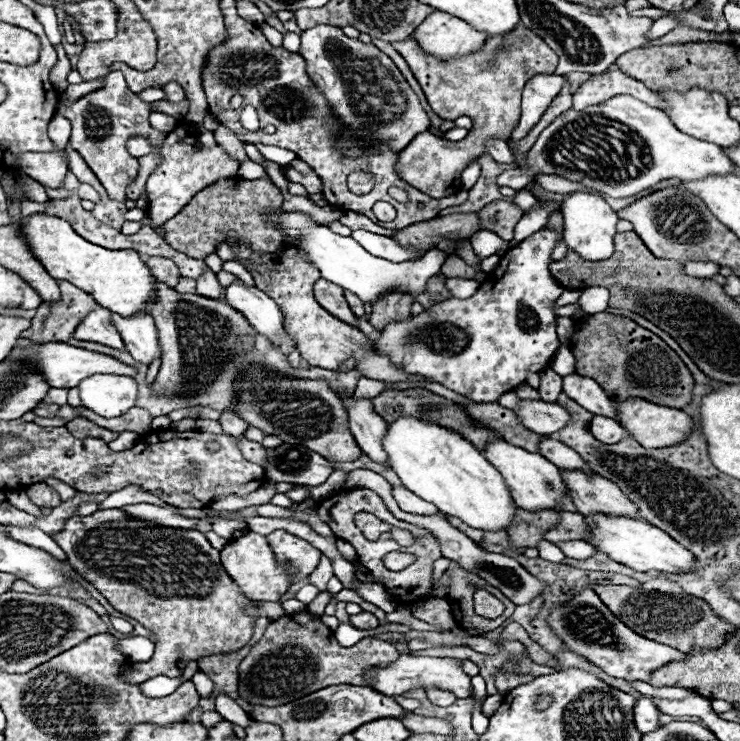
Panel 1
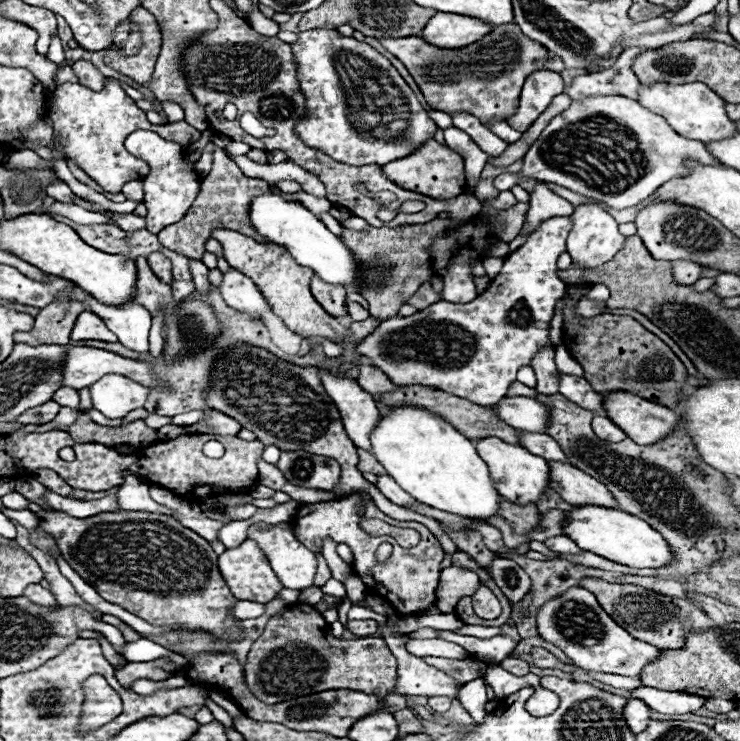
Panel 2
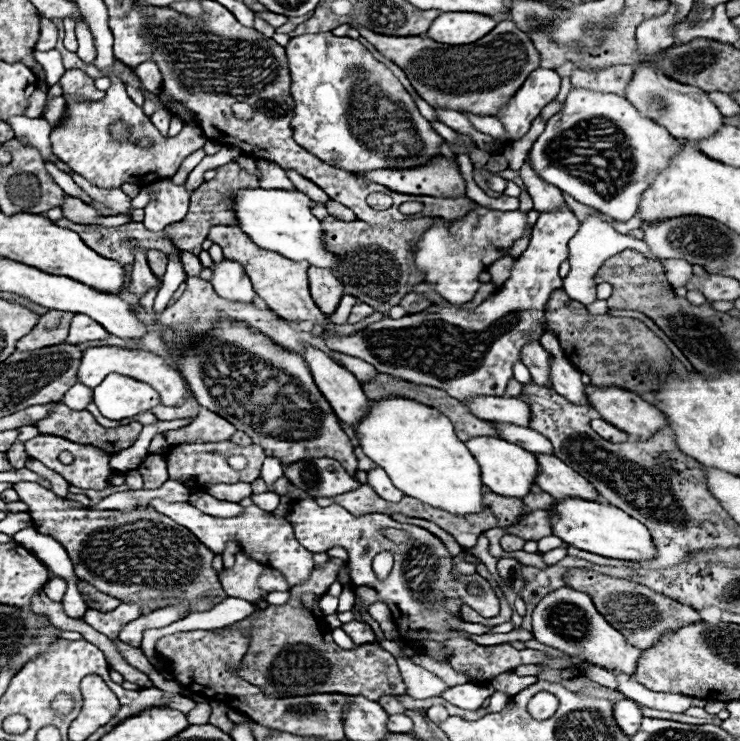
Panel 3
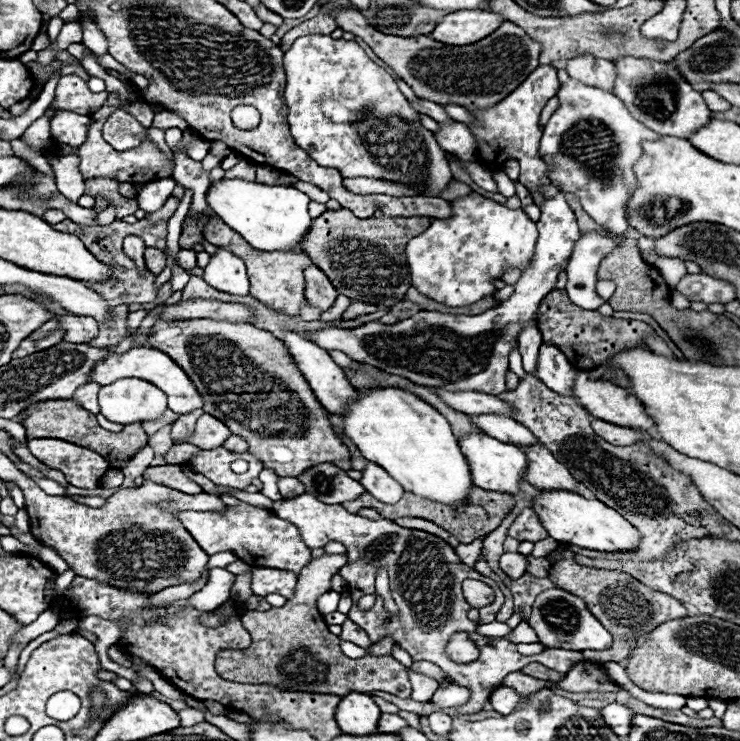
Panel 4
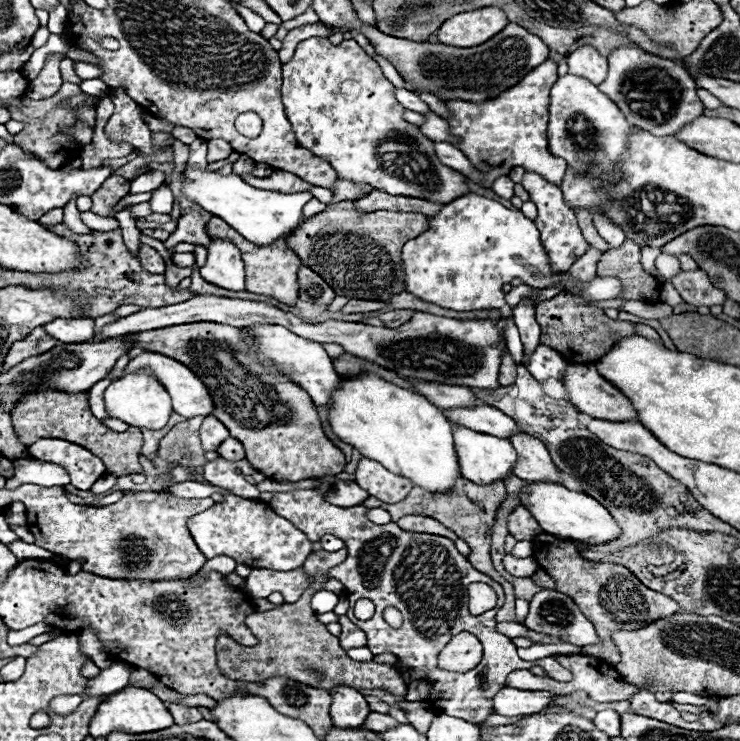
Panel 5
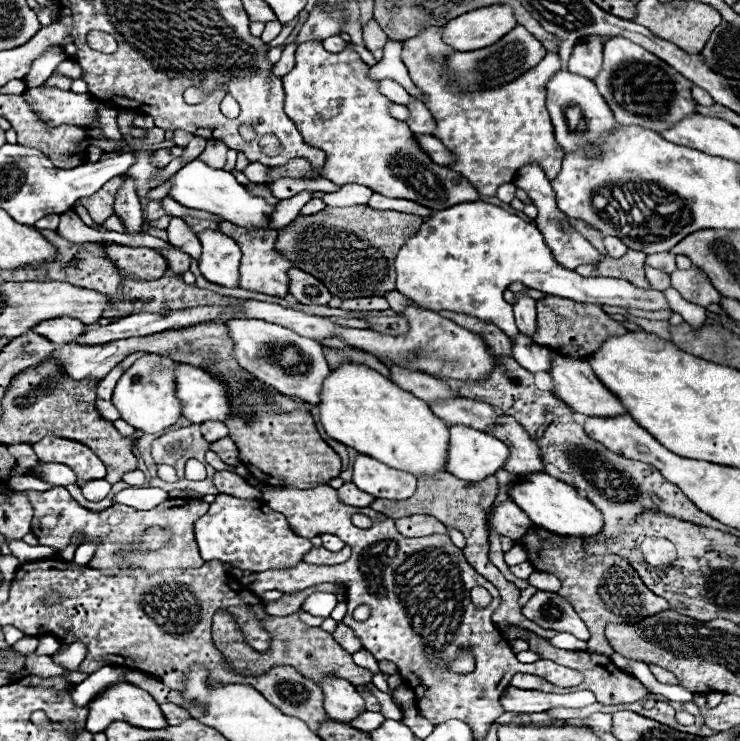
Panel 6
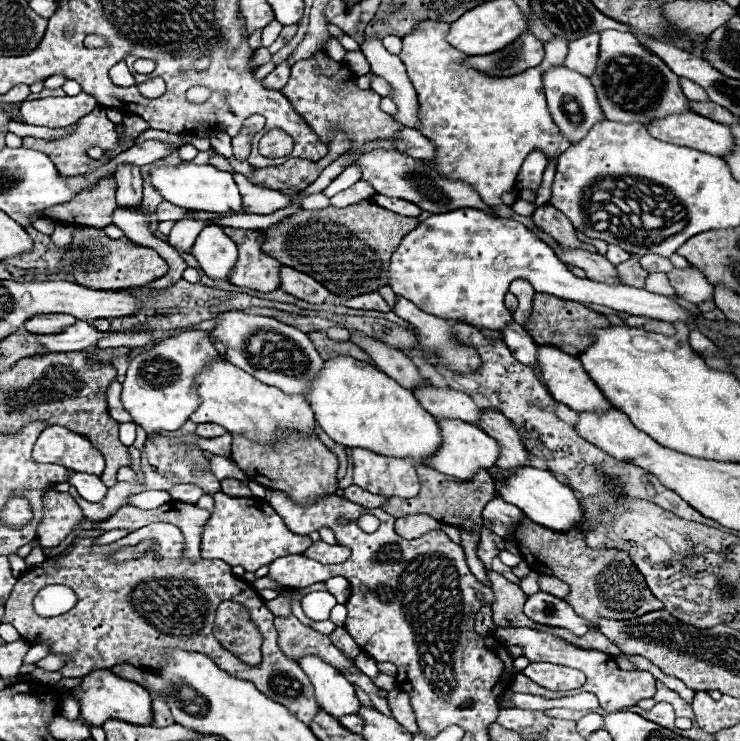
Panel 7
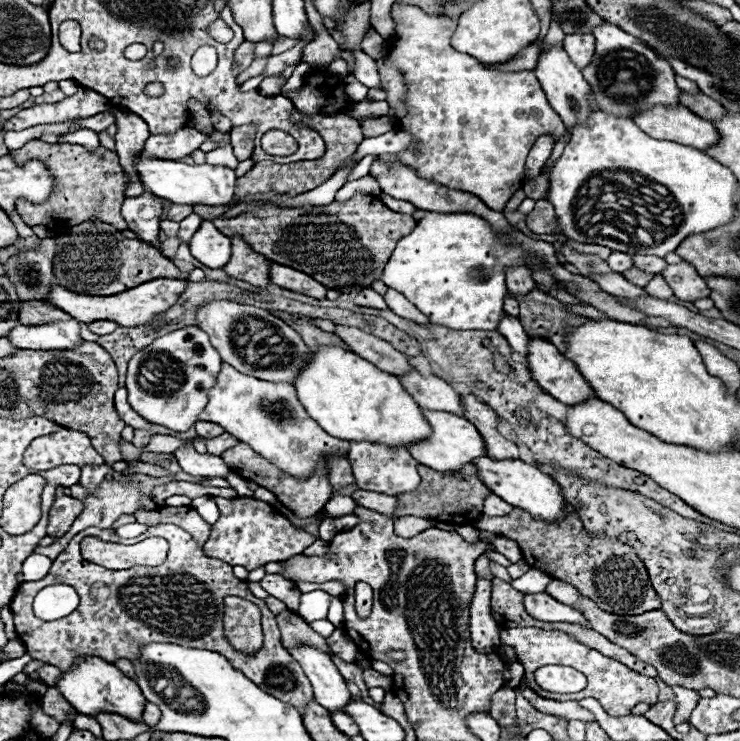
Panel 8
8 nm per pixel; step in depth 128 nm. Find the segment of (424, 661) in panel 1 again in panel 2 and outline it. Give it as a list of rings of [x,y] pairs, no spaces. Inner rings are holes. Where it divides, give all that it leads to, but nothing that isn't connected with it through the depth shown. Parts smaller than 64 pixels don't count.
[[[382,632],[386,644],[390,646],[392,652],[396,652],[398,660],[398,684],[396,684],[396,694],[404,696],[448,696],[456,698],[458,684],[454,682],[452,676],[436,670],[434,666],[428,666],[422,658],[412,656],[404,648],[404,640],[400,634],[386,634]]]

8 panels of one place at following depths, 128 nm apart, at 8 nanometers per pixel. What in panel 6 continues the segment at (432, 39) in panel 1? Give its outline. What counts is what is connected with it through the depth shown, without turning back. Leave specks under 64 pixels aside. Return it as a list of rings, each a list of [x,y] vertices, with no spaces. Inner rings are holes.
[[[508,4],[484,6],[450,20],[442,30],[442,40],[460,52],[472,52],[496,44],[516,26],[516,18]]]

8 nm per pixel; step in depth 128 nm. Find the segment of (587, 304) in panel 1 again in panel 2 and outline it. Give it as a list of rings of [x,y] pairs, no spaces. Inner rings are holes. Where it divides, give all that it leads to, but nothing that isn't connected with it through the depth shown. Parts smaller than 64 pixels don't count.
[[[604,284],[592,286],[592,288],[590,288],[590,294],[588,294],[590,300],[596,300],[596,302],[600,302],[600,304],[604,304],[604,302],[608,300],[608,296],[610,296],[610,292],[608,292],[608,288],[606,288]]]

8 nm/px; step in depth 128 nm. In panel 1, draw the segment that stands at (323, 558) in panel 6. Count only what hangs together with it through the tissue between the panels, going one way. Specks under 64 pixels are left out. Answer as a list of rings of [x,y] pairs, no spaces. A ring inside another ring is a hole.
[[[310,612],[288,614],[270,622],[264,636],[242,660],[240,696],[250,704],[280,706],[336,684],[370,686],[366,672],[370,668],[384,668],[384,664],[392,664],[398,656],[394,644],[378,638],[364,638],[358,644],[344,648],[332,636],[332,630],[320,622],[320,616]]]

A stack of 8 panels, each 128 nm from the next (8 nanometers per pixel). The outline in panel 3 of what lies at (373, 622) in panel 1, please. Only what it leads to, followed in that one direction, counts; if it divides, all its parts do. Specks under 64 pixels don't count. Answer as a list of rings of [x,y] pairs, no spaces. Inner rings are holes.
[[[352,620],[348,624],[342,624],[342,630],[354,640],[354,644],[370,644],[370,642],[376,642],[376,636],[372,632],[372,628],[364,622],[358,622],[358,620]]]

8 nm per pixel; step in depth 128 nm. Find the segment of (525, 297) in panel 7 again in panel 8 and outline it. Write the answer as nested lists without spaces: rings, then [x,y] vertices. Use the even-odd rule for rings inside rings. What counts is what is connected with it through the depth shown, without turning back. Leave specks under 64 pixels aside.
[[[516,266],[516,268],[508,268],[506,286],[514,294],[526,294],[526,292],[534,290],[536,282],[532,280],[532,274],[526,266]]]

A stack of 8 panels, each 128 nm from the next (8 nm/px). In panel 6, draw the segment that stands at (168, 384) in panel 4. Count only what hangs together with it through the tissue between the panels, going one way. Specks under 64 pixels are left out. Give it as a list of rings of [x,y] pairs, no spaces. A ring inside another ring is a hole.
[[[188,364],[176,366],[176,396],[184,406],[182,416],[192,424],[208,420],[224,422],[232,414],[224,382],[204,368]]]

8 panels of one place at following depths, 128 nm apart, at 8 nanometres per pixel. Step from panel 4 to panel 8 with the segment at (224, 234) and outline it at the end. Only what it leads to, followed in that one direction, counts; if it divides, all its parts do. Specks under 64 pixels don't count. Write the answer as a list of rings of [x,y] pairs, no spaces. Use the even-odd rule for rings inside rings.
[[[242,236],[232,238],[232,256],[230,262],[224,266],[224,270],[238,280],[250,282],[254,286],[268,286],[270,284],[270,262],[254,252]]]

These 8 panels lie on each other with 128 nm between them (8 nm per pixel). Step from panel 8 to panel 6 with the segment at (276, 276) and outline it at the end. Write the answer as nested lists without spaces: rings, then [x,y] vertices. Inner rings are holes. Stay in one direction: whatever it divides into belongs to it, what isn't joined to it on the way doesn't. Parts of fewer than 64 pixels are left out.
[[[290,268],[288,278],[290,278],[290,294],[298,302],[302,304],[328,304],[330,302],[332,294],[314,276],[302,272],[300,268]]]

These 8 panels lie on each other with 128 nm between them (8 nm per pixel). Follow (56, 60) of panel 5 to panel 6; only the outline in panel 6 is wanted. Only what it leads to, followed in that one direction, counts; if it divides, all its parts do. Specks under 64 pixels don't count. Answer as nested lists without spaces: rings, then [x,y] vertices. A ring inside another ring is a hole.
[[[46,86],[26,90],[24,100],[48,126],[90,126],[98,108],[98,100],[90,94],[74,94]]]

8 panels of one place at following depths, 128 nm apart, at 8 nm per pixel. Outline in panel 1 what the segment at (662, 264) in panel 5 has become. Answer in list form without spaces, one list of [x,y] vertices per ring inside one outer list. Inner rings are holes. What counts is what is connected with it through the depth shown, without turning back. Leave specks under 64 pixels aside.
[[[686,262],[684,264],[684,272],[696,278],[712,278],[714,274],[718,274],[718,270],[720,266],[714,262]]]

